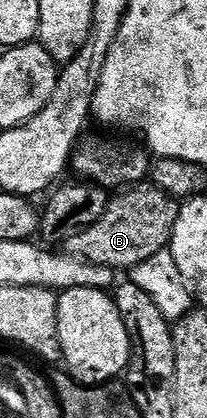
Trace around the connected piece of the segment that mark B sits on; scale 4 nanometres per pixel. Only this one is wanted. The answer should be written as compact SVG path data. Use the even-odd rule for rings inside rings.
M139 183L116 193L119 194L108 200L105 215L101 215L97 223L73 235L65 243L65 249L72 257L80 257L94 265L130 271L170 246L179 205L173 203L171 195L152 183Z

